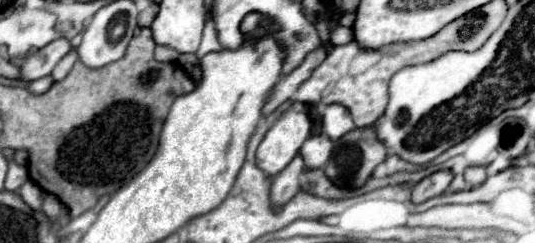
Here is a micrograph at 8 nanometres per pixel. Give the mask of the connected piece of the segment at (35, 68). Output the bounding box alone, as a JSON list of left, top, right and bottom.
[21,38,71,80]

